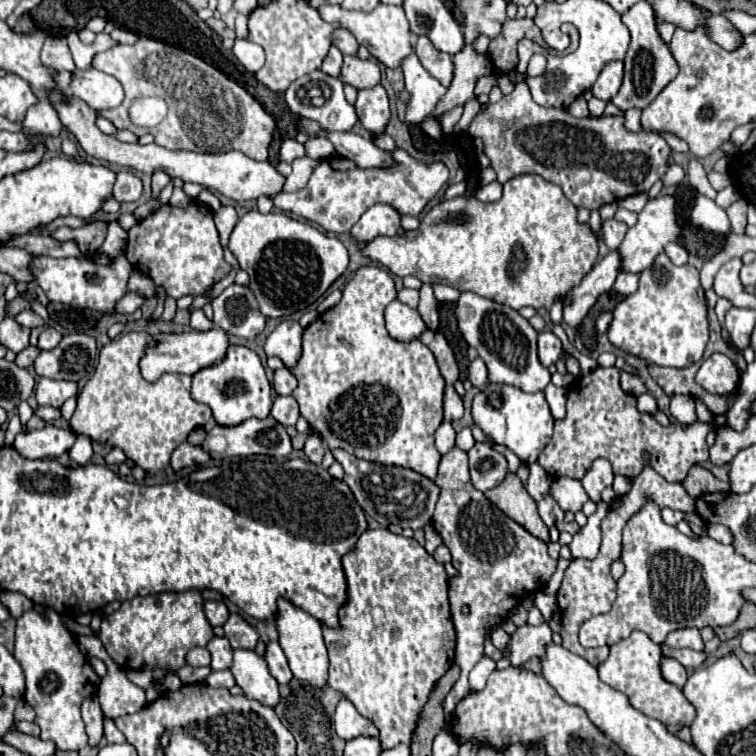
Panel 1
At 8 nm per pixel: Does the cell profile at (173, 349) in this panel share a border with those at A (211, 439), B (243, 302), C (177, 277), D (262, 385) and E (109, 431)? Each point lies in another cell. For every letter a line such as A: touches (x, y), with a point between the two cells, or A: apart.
A: apart
B: touches (221, 328)
C: apart
D: touches (217, 364)
E: touches (162, 373)

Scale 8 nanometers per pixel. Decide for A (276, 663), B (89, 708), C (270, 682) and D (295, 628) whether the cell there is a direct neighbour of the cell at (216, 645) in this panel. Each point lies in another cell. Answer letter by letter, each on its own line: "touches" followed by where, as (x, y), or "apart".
A: apart
B: apart
C: touches (232, 658)
D: apart

